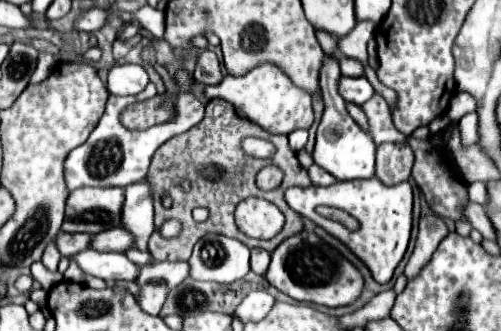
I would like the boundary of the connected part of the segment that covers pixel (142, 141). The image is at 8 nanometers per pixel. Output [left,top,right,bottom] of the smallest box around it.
[64,71,204,191]

